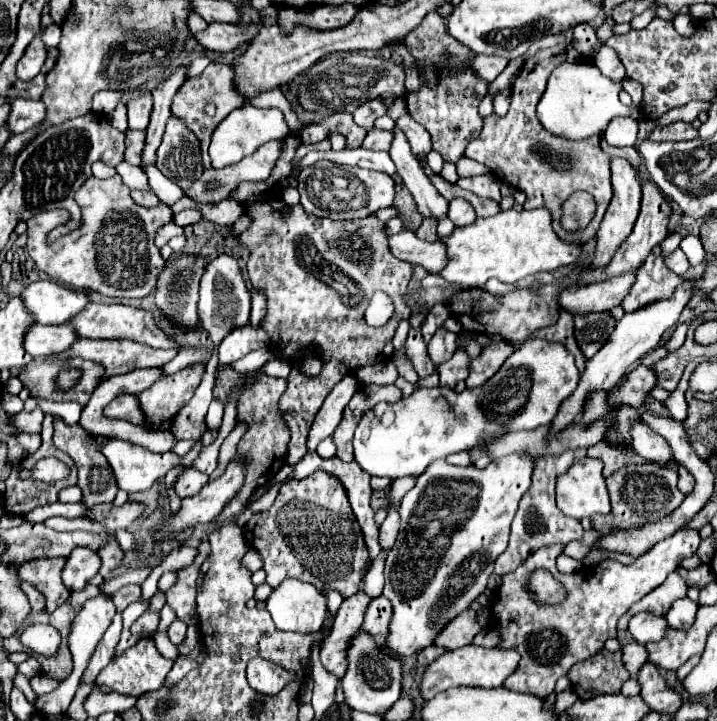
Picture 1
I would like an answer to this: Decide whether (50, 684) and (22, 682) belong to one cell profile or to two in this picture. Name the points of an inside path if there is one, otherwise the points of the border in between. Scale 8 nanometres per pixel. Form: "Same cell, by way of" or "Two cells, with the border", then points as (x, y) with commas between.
Two cells, with the border (30, 680), (30, 685), (32, 686), (32, 689), (37, 693), (37, 695)

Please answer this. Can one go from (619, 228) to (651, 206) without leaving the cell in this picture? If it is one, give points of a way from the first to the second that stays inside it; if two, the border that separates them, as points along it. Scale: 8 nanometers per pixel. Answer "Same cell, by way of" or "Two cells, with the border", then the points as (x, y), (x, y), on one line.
Two cells, with the border (584, 273), (594, 272), (598, 269), (604, 270), (610, 264), (618, 249), (620, 249), (621, 244), (632, 233), (641, 207), (641, 183)

